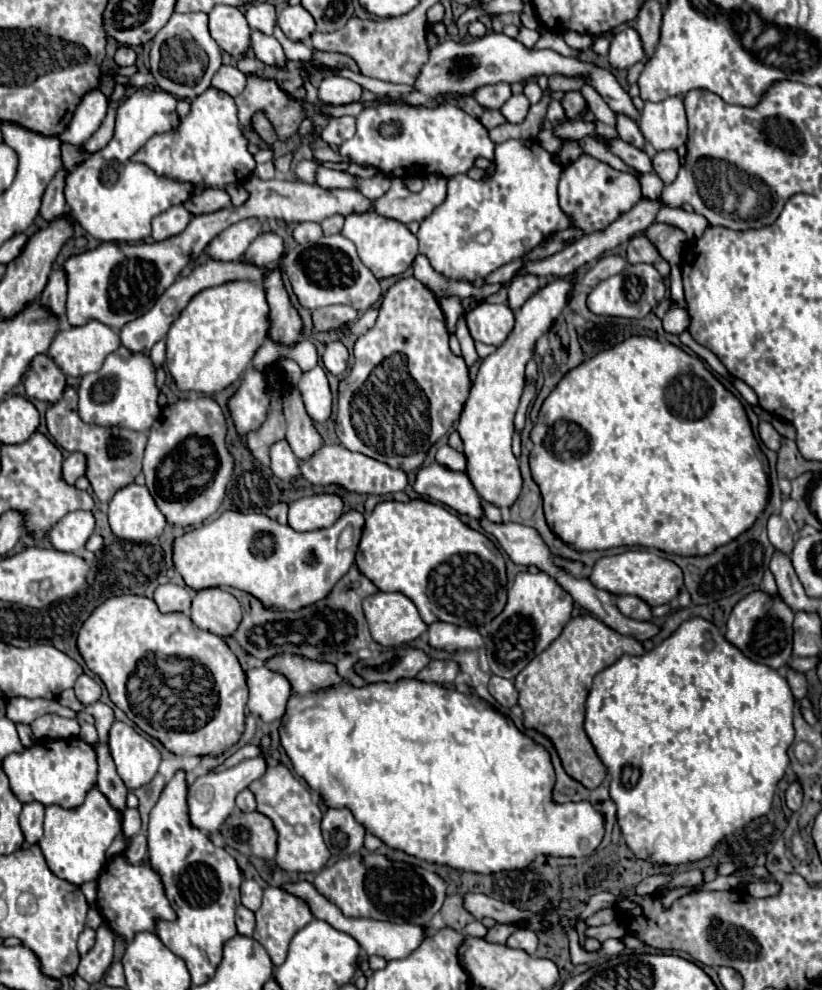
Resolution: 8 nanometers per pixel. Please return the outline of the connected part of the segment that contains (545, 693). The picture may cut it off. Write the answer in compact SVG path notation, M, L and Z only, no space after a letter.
M580 615L570 619L560 637L538 657L534 657L514 679L520 693L520 707L524 711L524 727L536 729L552 741L564 771L580 781L586 789L596 789L604 777L606 767L598 759L588 735L584 733L584 701L592 685L592 677L604 667L612 665L620 655L642 655L644 647L640 641L628 635L620 635L608 629L600 619Z

